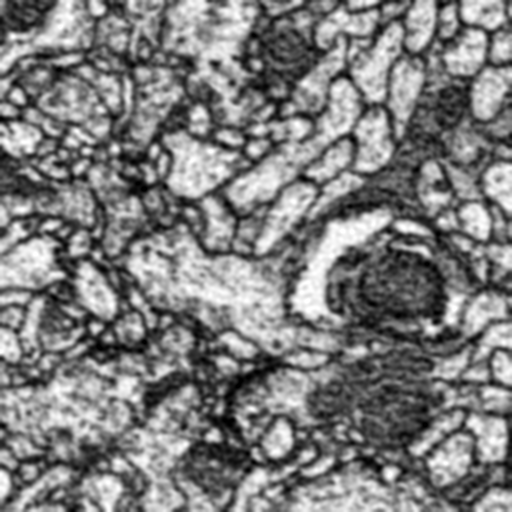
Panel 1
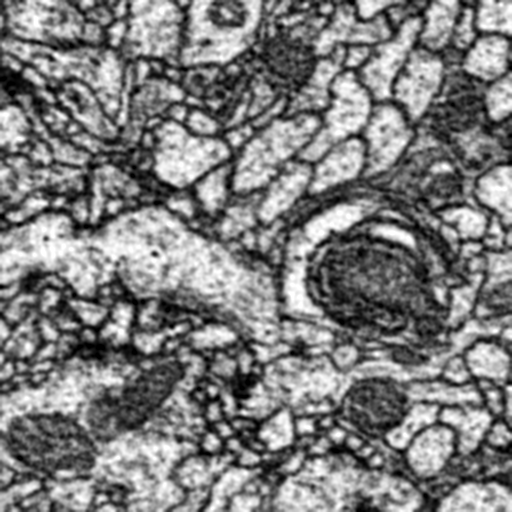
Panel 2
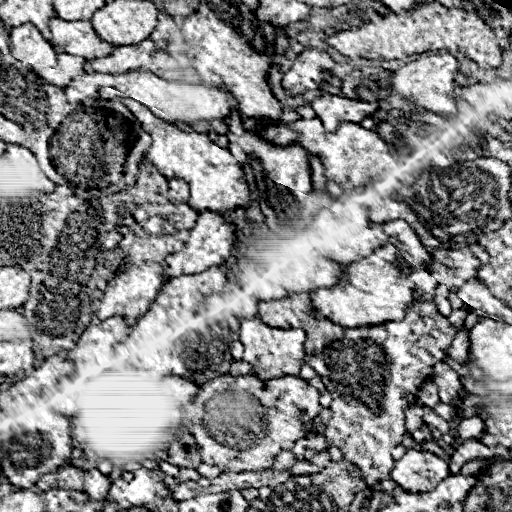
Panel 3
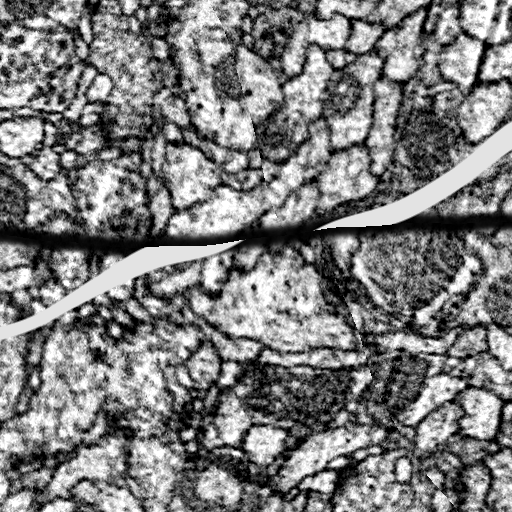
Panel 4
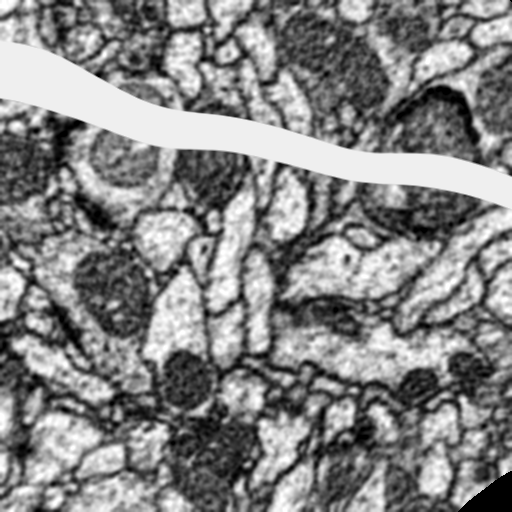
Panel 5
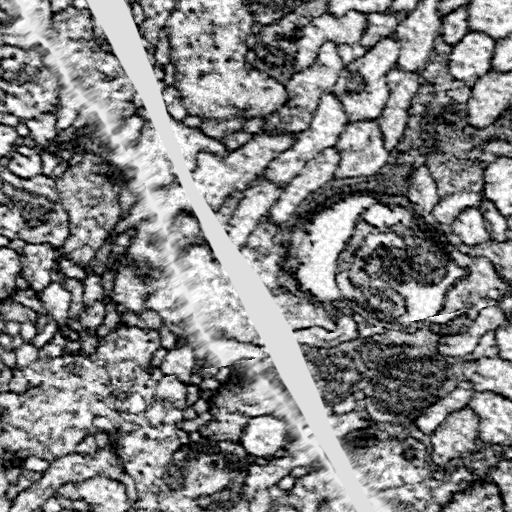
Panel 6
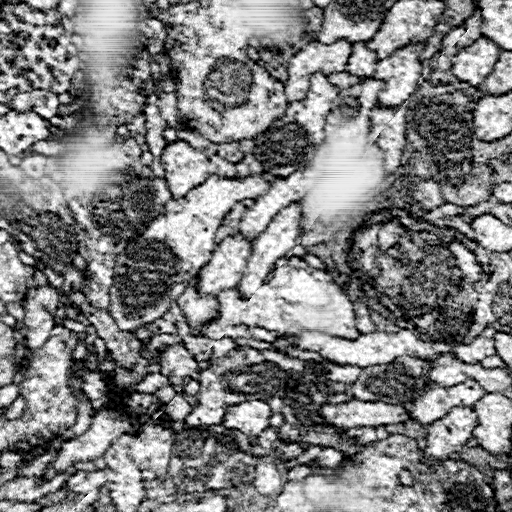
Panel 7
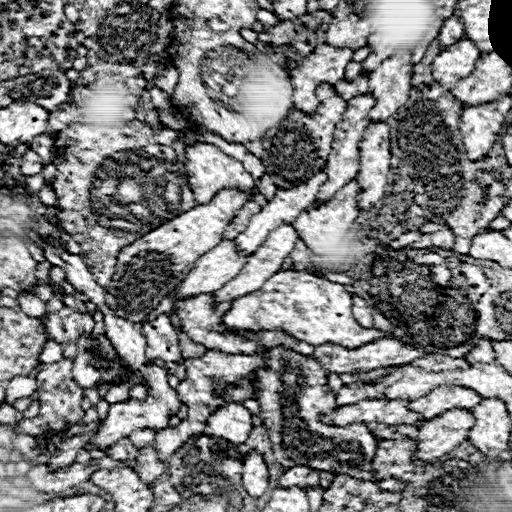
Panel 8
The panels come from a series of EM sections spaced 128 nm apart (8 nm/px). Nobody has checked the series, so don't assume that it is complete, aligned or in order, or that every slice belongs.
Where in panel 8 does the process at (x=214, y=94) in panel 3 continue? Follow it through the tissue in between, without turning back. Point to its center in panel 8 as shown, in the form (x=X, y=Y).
(x=490, y=380)

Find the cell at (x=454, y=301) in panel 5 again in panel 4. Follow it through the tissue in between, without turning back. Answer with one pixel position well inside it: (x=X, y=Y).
(x=313, y=458)

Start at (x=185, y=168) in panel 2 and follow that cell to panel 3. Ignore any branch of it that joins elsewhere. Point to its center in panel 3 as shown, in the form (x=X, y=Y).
(x=274, y=352)

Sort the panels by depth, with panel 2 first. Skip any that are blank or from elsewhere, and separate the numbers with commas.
2, 1, 6, 4, 7, 8, 5, 3

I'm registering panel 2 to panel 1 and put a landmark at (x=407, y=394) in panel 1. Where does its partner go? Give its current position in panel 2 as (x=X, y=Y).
(x=393, y=384)

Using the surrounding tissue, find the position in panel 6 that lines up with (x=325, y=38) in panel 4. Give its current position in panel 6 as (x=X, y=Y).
(x=333, y=40)

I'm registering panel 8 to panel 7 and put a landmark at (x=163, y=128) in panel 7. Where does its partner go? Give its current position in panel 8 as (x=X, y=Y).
(x=173, y=117)

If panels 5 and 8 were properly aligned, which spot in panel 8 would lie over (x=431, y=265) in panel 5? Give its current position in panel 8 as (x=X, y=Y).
(x=404, y=361)

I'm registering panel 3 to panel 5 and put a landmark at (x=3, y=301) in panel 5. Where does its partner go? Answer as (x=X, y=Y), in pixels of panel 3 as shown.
(x=434, y=466)

